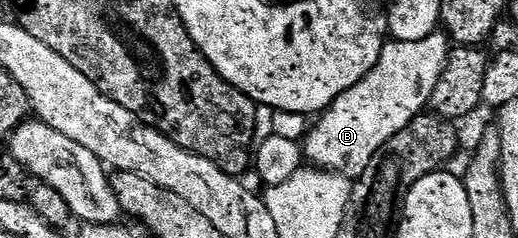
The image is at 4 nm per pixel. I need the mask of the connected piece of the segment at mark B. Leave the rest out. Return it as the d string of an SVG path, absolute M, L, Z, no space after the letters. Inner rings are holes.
M438 30L427 38L419 38L419 42L403 42L402 40L390 39L379 54L379 62L367 75L351 90L339 94L331 107L320 113L318 122L310 127L308 136L303 141L303 156L314 168L320 168L327 172L338 172L341 176L356 178L371 166L371 158L399 130L403 130L416 116L422 115L430 107L433 99L435 86L445 73L445 67L449 64L449 53L451 51L451 40L444 31Z

